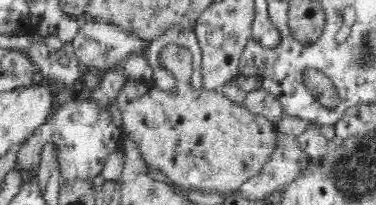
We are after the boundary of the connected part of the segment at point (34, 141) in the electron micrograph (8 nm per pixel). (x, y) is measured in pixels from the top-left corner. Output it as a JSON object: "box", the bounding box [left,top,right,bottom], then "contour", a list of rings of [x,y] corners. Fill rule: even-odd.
{"box":[16,100,121,180],"contour":[[[71,100],[66,102],[48,118],[35,133],[27,138],[16,152],[16,165],[24,171],[25,175],[35,174],[39,167],[41,149],[47,141],[52,141],[60,148],[58,160],[60,161],[61,180],[64,179],[91,179],[100,174],[109,153],[117,150],[121,143],[121,129],[118,128],[109,112],[99,110],[99,106],[91,100]]]}

